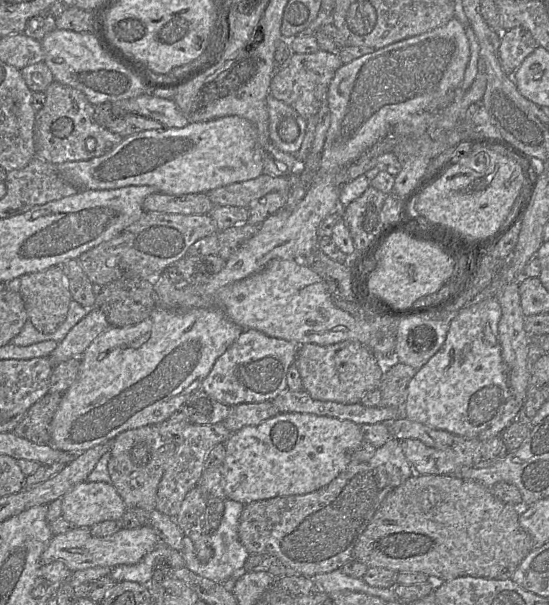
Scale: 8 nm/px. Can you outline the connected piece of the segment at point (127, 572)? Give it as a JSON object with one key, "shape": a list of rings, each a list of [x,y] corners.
{"shape":[[[162,543],[149,552],[142,560],[132,565],[119,565],[112,569],[111,578],[115,583],[120,582],[136,582],[148,585],[154,577],[154,573],[158,567],[162,567]]]}

